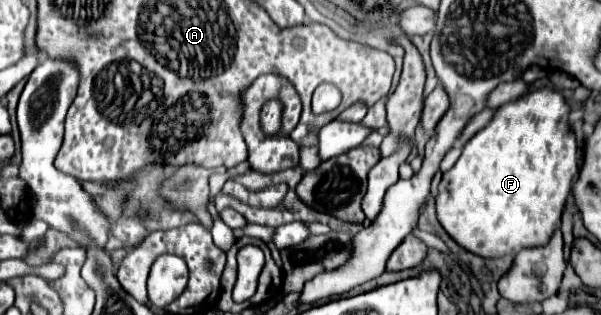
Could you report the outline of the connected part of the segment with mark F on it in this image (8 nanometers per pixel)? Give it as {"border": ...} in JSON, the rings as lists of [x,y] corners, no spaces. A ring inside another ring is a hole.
{"border":[[[542,87],[542,89],[536,89],[536,91],[530,91],[522,97],[518,97],[516,101],[508,101],[504,103],[492,117],[492,121],[480,129],[462,149],[462,155],[460,159],[456,161],[456,165],[446,171],[442,175],[442,181],[440,181],[440,187],[438,187],[438,197],[436,197],[436,211],[438,211],[438,221],[442,223],[442,227],[450,233],[450,237],[462,245],[464,249],[476,253],[476,255],[482,255],[482,257],[502,257],[502,255],[508,255],[508,253],[514,253],[518,251],[520,247],[540,247],[542,243],[546,243],[550,237],[552,237],[552,231],[558,227],[560,223],[560,215],[562,215],[562,209],[564,209],[564,203],[566,203],[566,197],[570,193],[570,187],[572,187],[572,177],[576,175],[578,171],[578,149],[576,149],[576,141],[572,137],[572,131],[570,131],[570,105],[568,101],[564,99],[562,91],[558,89],[550,89],[550,87]]]}

